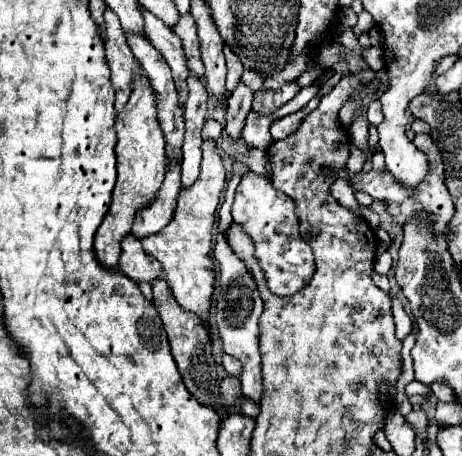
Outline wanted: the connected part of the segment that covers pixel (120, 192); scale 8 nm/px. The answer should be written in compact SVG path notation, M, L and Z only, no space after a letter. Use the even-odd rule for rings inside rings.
M139 75L131 83L133 91L123 107L123 111L117 115L115 127L117 127L117 183L113 189L113 201L109 207L109 213L105 215L105 221L101 223L101 229L97 229L95 237L95 253L97 259L107 267L117 267L119 253L121 253L121 237L131 231L133 217L141 205L147 205L157 189L161 187L161 181L165 177L167 167L167 155L165 155L165 135L161 131L161 123L157 119L157 93L149 83L147 75Z

